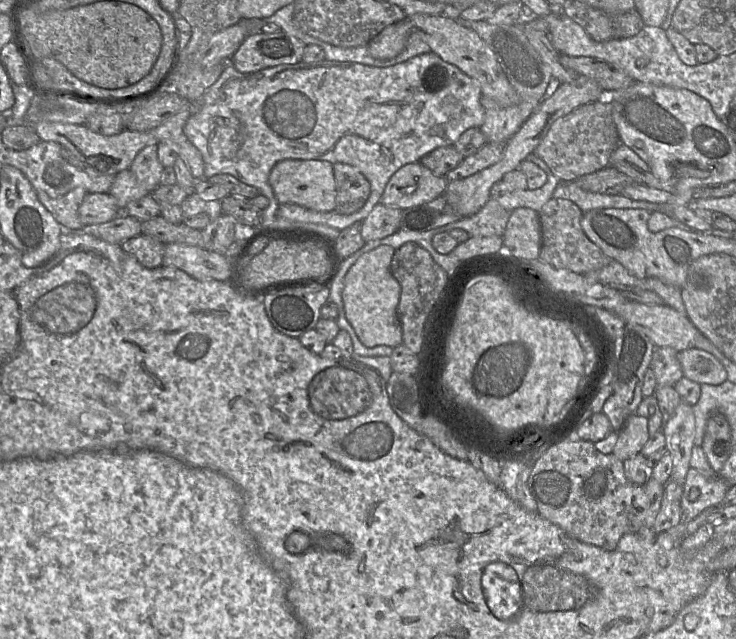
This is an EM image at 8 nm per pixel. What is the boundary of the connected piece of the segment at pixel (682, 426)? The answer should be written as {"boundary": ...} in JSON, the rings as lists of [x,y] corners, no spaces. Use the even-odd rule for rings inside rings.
{"boundary":[[[682,401],[663,426],[662,432],[666,441],[665,448],[673,460],[671,478],[683,486],[691,467],[690,459],[695,446],[695,417],[692,406]]]}

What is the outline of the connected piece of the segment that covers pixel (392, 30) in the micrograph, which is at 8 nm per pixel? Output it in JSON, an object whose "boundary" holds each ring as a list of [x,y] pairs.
{"boundary":[[[407,19],[390,25],[368,43],[369,53],[376,59],[392,59],[403,51],[410,34],[411,23]]]}

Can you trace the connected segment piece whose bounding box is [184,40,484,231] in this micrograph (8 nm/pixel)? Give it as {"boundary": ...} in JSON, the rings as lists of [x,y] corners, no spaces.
{"boundary":[[[420,40],[419,50],[423,50],[420,55],[390,67],[376,67],[356,62],[341,62],[324,59],[323,61],[314,63],[305,63],[301,61],[297,64],[281,64],[253,73],[241,73],[234,67],[231,61],[225,62],[225,67],[220,77],[205,91],[200,103],[196,105],[196,109],[184,125],[184,133],[187,139],[202,155],[204,161],[204,178],[208,179],[216,174],[230,174],[241,182],[256,187],[270,202],[274,197],[271,192],[269,175],[275,164],[280,161],[285,159],[302,159],[325,160],[332,164],[337,162],[349,164],[358,168],[371,185],[370,196],[362,209],[350,215],[341,215],[335,212],[335,210],[330,212],[318,212],[296,204],[285,203],[278,204],[278,215],[290,221],[323,224],[339,231],[351,226],[357,221],[362,222],[369,215],[374,206],[381,201],[381,197],[389,179],[397,170],[406,164],[419,162],[423,156],[438,147],[453,145],[464,131],[473,127],[480,128],[484,122],[484,109],[480,103],[482,91],[479,83],[462,72],[458,67],[445,62],[441,57],[431,52],[429,45],[422,40]]]}

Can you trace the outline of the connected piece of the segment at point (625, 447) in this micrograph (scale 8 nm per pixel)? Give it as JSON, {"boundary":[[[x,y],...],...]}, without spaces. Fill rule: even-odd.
{"boundary":[[[635,414],[630,415],[618,432],[613,454],[619,460],[625,461],[640,453],[648,439],[648,420]]]}

